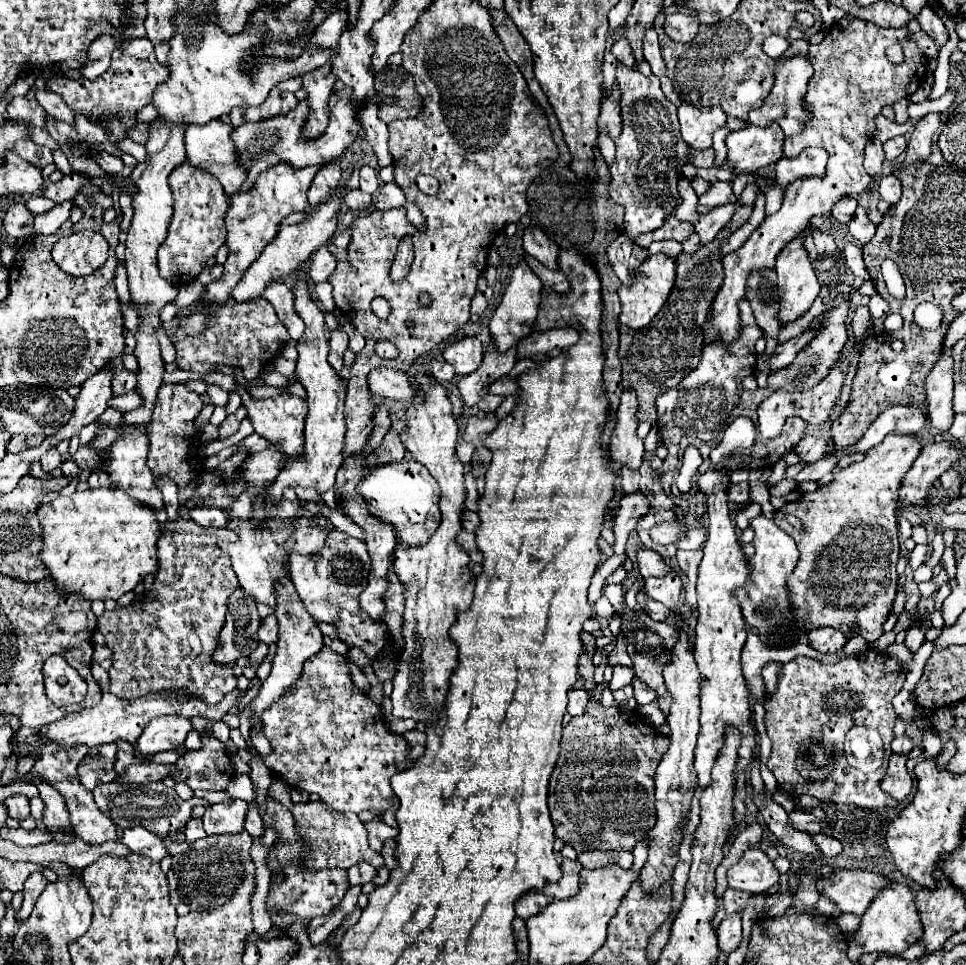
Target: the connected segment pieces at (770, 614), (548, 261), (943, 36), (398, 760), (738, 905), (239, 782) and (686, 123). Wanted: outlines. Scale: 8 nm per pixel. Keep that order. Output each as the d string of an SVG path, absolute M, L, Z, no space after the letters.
M758 515L750 519L750 527L754 531L754 557L750 559L750 579L746 583L746 589L738 589L736 597L744 615L744 621L748 627L754 627L760 635L772 635L782 633L790 621L790 603L788 603L788 587L786 577L792 573L796 561L798 561L798 549L794 539L784 533L772 519Z
M536 225L526 227L522 245L524 245L524 251L528 255L532 255L534 259L538 259L542 265L546 265L548 269L558 269L558 263L556 263L558 245L554 241L550 241L540 227L536 227Z
M924 7L916 19L920 21L920 27L930 35L930 39L934 39L936 47L942 49L944 43L948 41L948 31L944 27L944 21L930 7Z
M322 647L304 663L300 681L294 683L278 703L262 711L262 733L272 745L272 753L264 757L266 767L290 787L316 793L340 813L372 811L374 815L384 815L390 801L396 801L390 791L390 777L412 765L412 761L406 759L410 751L406 739L402 735L392 735L386 729L382 715L378 715L376 723L376 705L352 683L346 659L328 647Z
M726 889L722 901L724 901L724 907L726 907L726 913L734 913L734 911L742 911L746 907L746 901L748 901L750 893L738 893L734 889Z
M234 775L228 789L226 789L232 797L236 799L242 799L246 803L252 803L254 801L254 791L252 791L252 783L250 783L250 777L248 775Z
M682 103L678 107L678 121L682 139L692 149L708 149L712 147L712 133L718 127L726 125L726 113L718 107L692 107L690 103Z

